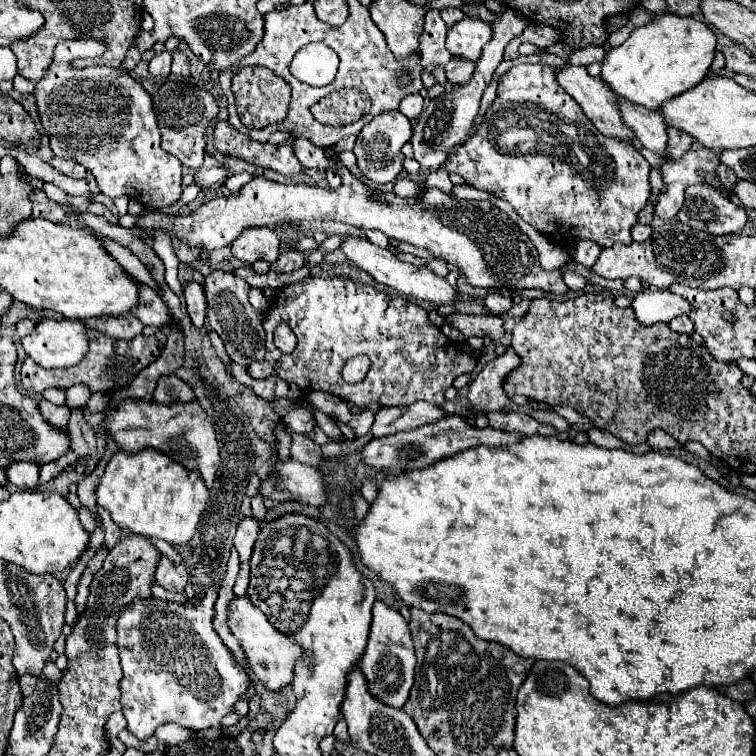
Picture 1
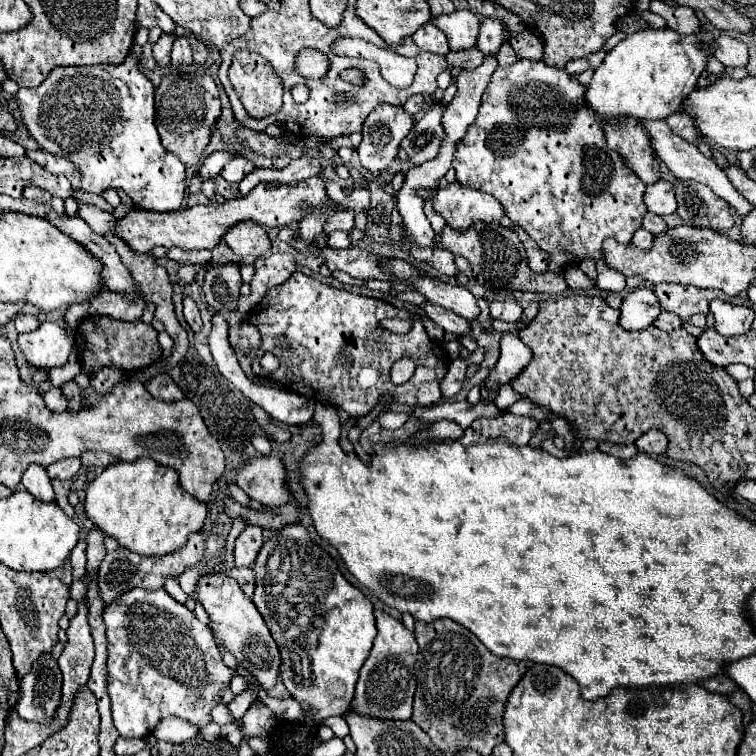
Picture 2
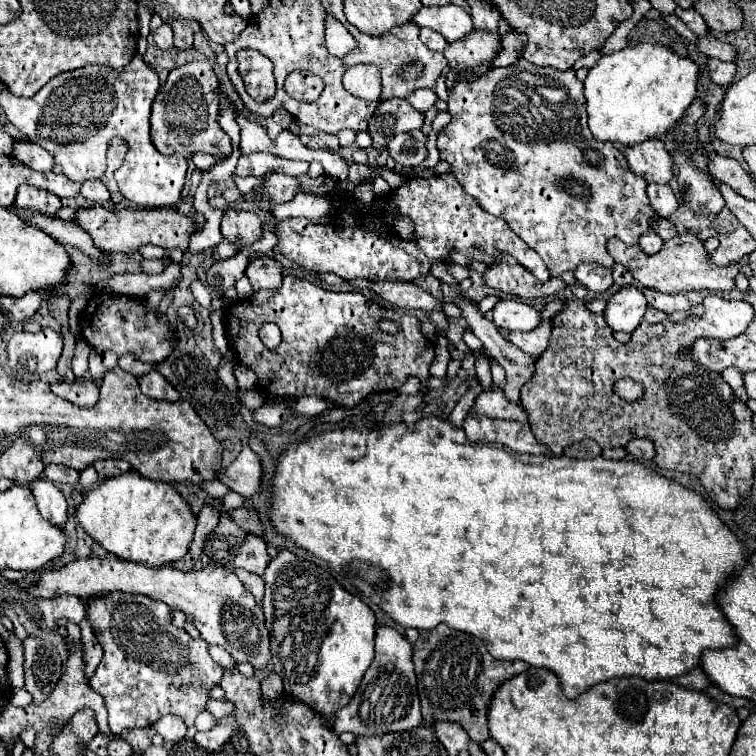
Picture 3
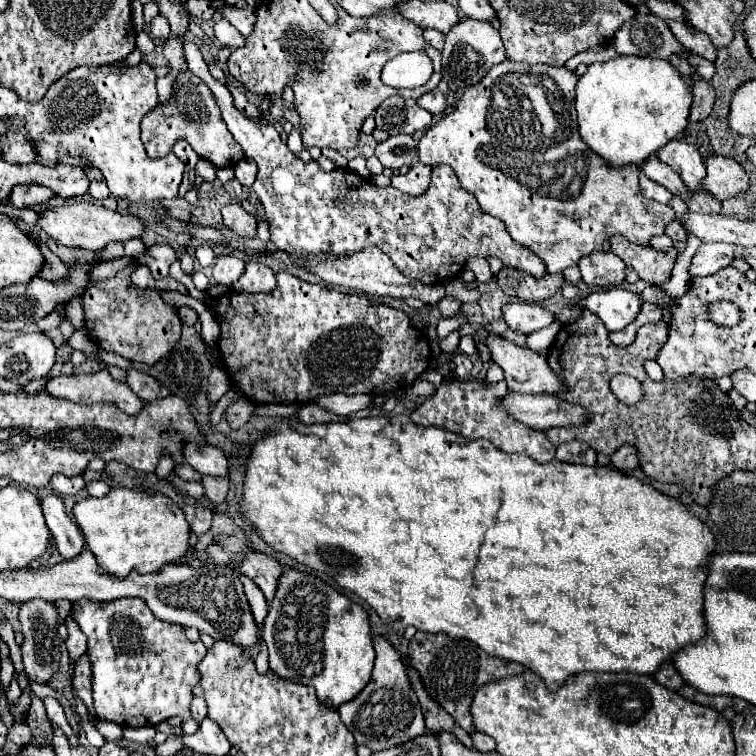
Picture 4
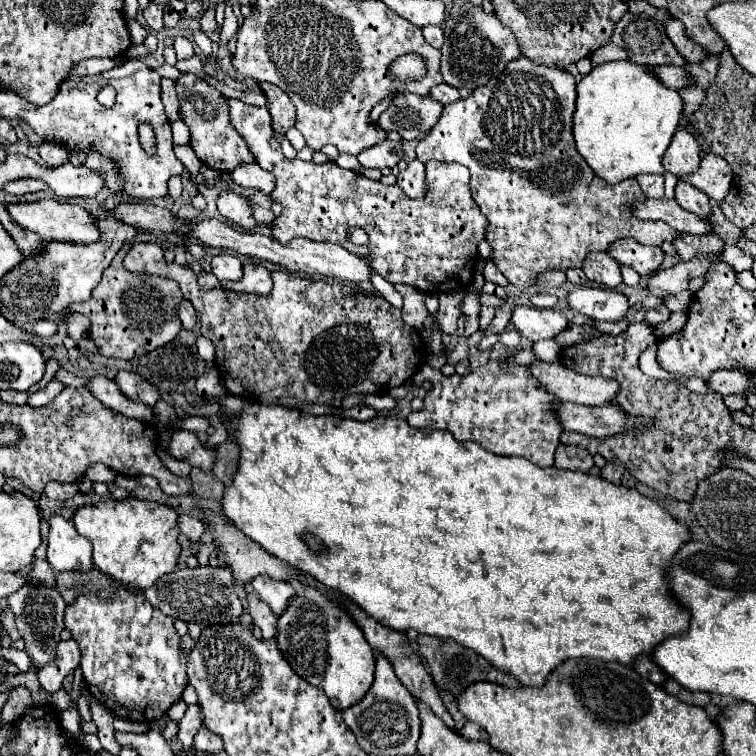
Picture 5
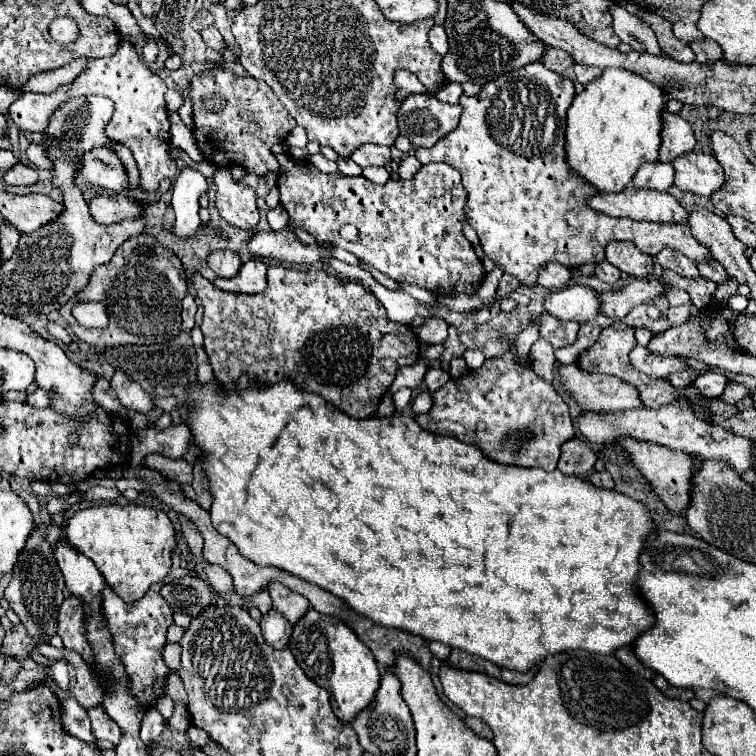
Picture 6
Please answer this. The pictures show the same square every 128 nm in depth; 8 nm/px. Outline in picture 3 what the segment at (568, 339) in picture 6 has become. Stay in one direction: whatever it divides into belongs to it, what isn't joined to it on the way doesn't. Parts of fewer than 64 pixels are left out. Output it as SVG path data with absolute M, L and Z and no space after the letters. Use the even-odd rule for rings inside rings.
M512 298L498 300L492 310L492 316L496 326L506 330L522 330L522 332L530 332L542 322L536 308L528 306L522 300L512 300Z

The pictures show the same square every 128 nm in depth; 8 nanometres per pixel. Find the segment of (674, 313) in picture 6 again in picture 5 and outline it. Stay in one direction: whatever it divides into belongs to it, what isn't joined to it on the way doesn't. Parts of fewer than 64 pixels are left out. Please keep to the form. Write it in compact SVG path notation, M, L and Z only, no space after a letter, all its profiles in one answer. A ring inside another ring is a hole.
M656 306L656 308L652 308L644 314L644 322L648 322L650 326L656 326L660 322L666 322L668 316L670 316L670 312L668 312L666 306Z

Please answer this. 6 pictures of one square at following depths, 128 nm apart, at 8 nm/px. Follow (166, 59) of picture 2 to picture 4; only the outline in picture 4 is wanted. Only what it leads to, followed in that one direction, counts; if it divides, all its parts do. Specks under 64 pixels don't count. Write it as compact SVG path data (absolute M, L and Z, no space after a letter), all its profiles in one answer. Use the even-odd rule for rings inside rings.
M158 16L158 18L152 20L150 30L152 30L152 36L158 38L158 40L168 40L170 34L172 34L172 32L170 32L170 24L168 24L162 16Z

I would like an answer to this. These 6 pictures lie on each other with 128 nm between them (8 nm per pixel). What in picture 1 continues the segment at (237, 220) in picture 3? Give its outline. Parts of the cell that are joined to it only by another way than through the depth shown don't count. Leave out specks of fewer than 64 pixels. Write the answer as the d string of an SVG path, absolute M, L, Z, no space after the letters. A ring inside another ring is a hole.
M248 228L232 242L232 256L246 264L254 264L256 260L276 262L278 244L280 240L272 228Z

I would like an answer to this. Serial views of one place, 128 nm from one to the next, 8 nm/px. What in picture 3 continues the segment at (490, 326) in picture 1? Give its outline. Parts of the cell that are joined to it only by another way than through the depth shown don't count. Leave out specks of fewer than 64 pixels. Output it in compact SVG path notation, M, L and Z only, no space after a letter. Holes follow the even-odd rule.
M372 282L372 290L404 310L420 310L424 314L442 312L442 302L410 282Z

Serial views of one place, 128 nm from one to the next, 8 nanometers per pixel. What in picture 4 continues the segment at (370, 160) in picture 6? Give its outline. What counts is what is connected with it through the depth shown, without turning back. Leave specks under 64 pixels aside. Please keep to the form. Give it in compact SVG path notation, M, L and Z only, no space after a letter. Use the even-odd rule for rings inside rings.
M396 134L388 140L380 142L376 146L376 158L382 162L382 166L388 166L392 170L398 170L402 166L410 166L416 158L416 142L410 134ZM358 156L358 158L350 160L350 162L348 162L348 168L350 168L352 172L356 172L360 178L368 178L368 170L366 170L366 158L364 158L364 156Z

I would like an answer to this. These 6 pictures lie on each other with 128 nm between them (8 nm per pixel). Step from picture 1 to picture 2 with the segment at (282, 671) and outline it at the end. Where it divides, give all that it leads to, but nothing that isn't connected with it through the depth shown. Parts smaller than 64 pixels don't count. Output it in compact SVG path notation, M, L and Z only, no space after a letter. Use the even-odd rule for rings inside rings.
M226 572L204 574L200 576L192 598L200 600L208 612L216 640L220 640L236 656L236 660L258 678L264 690L270 690L276 684L280 672L280 650L276 648L276 642L266 622L262 620L262 614L256 610L254 602L242 594L236 580ZM232 722L228 726L222 726L222 738L226 738L226 740L230 740L230 742L236 744L236 742L242 740L242 730L238 728L236 722Z

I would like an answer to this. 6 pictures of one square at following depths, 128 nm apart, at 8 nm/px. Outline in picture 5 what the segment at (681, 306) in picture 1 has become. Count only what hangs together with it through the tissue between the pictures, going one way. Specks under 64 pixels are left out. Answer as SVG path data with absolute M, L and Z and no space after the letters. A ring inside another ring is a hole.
M582 286L568 294L568 306L588 318L616 322L628 312L628 298L614 290Z

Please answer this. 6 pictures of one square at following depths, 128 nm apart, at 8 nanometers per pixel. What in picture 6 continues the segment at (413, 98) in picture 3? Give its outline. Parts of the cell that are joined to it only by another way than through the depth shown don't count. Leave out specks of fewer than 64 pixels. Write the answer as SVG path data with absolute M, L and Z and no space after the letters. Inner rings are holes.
M446 82L434 96L436 96L440 102L458 104L458 98L462 96L462 86L460 86L460 84L454 84L454 82Z

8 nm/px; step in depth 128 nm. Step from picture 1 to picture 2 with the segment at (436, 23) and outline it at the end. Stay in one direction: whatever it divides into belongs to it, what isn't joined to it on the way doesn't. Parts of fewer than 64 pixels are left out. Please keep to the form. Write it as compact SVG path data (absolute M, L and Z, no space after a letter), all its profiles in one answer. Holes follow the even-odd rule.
M431 22L420 26L420 28L412 34L412 40L416 42L416 46L420 46L422 50L432 52L432 54L446 56L446 54L450 52L448 40L446 40L444 32L440 32L440 28L436 28Z

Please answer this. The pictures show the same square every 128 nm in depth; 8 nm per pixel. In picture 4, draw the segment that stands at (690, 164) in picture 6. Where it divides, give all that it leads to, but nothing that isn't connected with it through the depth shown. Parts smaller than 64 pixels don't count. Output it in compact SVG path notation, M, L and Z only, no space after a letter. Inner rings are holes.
M710 156L706 160L706 170L708 174L704 178L704 190L714 194L718 200L738 196L750 186L746 170L734 158Z

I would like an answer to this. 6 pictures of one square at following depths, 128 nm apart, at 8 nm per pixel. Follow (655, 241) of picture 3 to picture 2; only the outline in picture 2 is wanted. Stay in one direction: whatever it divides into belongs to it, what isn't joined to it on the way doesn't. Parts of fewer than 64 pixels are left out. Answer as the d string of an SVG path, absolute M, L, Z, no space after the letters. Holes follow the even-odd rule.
M638 228L638 230L634 232L632 244L634 244L634 246L638 246L638 248L650 248L650 246L652 246L652 238L654 238L654 236L652 236L648 230Z

